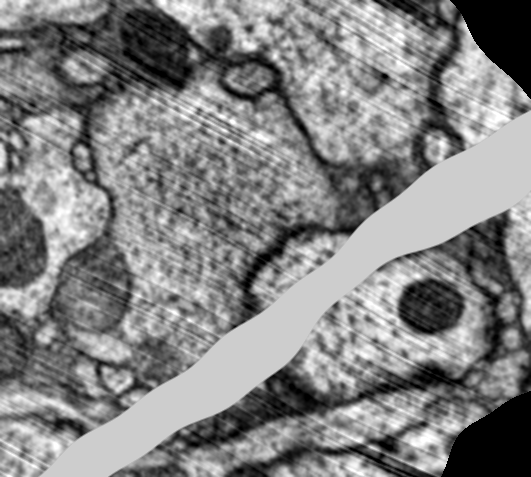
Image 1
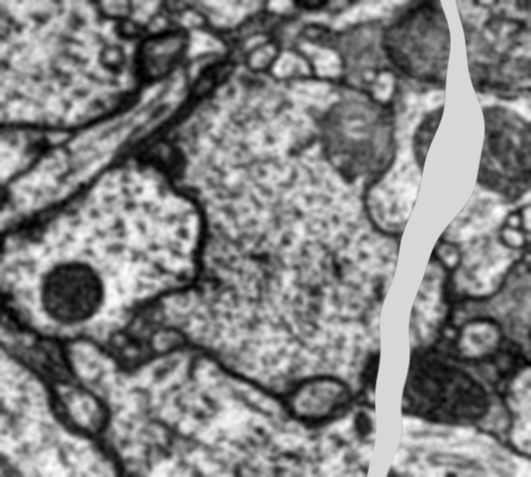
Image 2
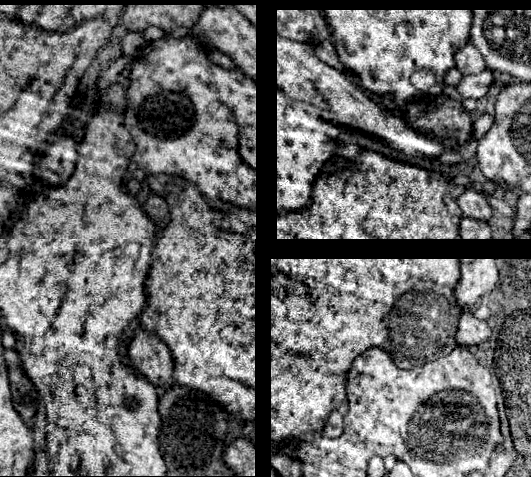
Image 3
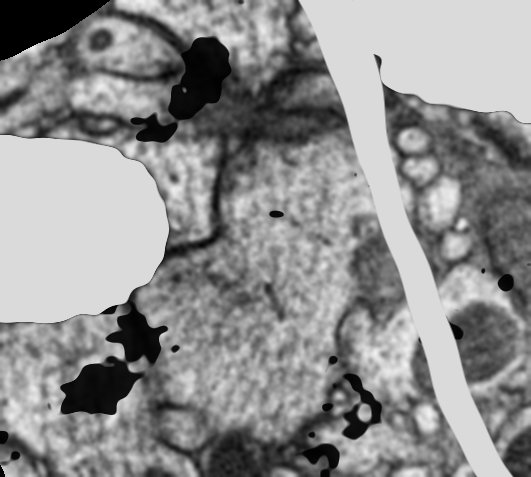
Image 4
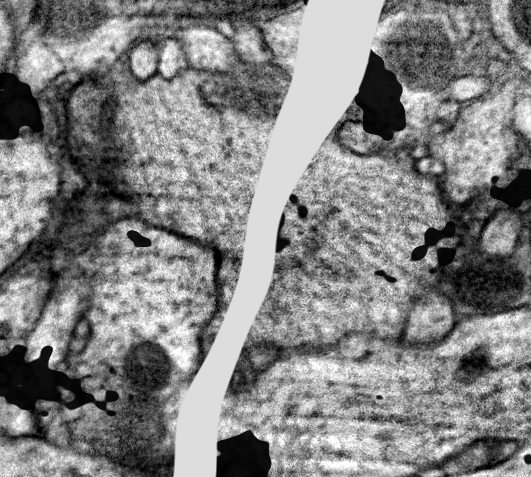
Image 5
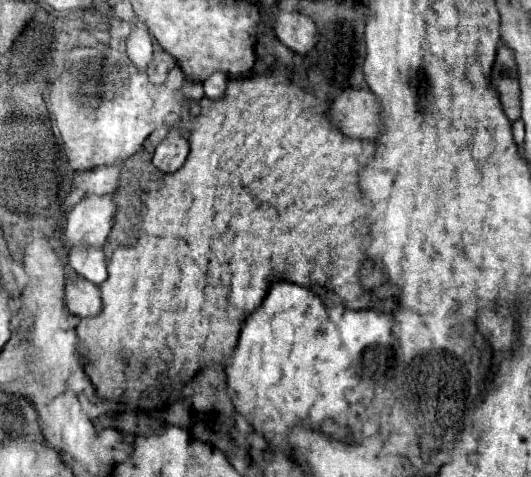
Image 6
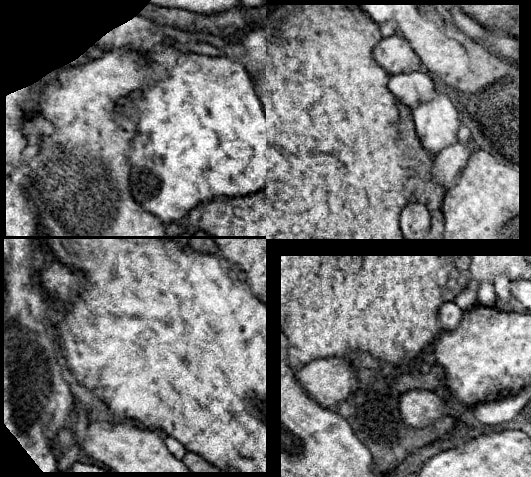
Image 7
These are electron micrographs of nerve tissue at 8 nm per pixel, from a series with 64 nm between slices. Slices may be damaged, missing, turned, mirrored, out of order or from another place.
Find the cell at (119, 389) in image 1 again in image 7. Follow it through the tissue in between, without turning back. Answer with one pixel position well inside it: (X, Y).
(412, 89)

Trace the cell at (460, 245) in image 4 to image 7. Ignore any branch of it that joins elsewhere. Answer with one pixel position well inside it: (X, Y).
(445, 170)

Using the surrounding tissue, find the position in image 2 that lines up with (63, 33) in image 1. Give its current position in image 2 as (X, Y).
(520, 357)

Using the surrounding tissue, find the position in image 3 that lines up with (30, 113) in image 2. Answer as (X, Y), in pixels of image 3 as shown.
(339, 22)

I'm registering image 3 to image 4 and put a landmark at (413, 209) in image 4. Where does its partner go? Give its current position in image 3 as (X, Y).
(445, 279)

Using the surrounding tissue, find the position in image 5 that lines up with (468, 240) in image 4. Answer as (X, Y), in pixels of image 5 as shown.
(241, 24)

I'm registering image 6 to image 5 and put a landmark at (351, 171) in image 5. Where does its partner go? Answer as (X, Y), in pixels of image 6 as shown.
(205, 161)

